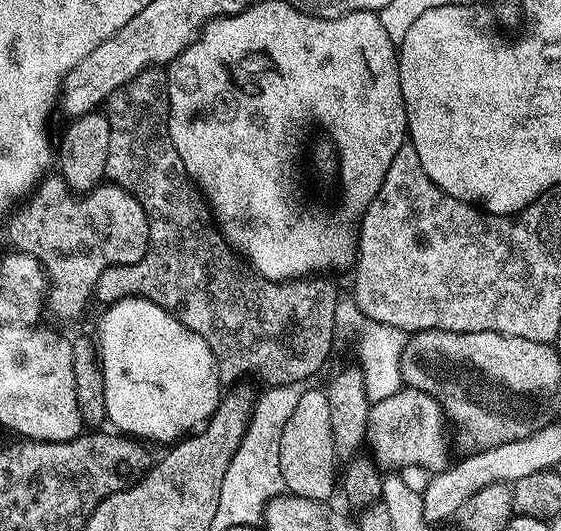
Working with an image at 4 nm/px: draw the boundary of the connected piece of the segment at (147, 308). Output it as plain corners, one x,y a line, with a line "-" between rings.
128,297
116,301
104,312
97,321
95,345
99,350
101,375
105,380
105,415
108,424
118,434
145,443
173,443
192,434
198,426
208,421
223,396
211,347
207,347
207,343
203,343
203,339
195,335
195,331
176,321
166,309
151,303
145,297

